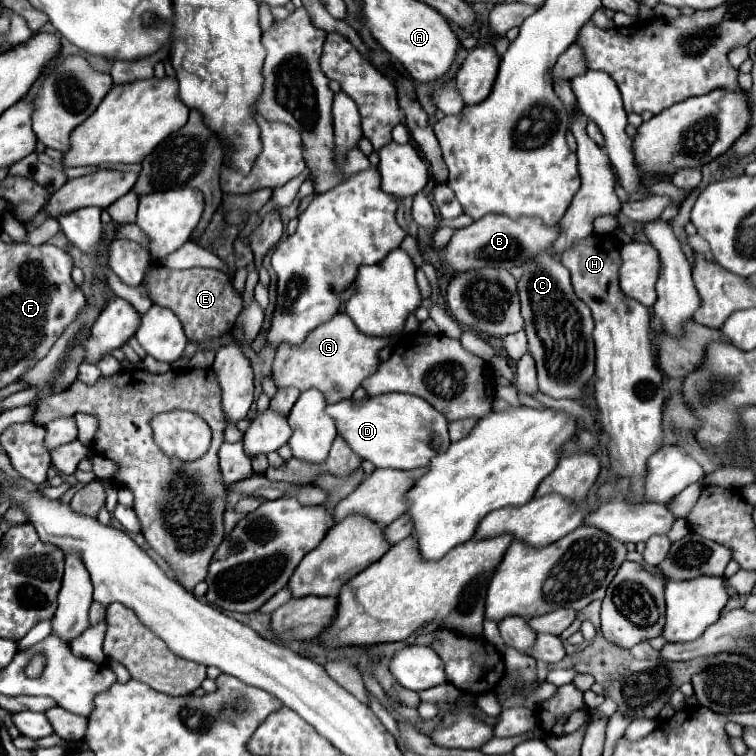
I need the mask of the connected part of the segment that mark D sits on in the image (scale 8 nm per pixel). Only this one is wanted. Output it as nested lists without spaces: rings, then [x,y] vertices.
[[[380,394],[370,396],[362,406],[354,408],[348,400],[330,404],[326,412],[336,420],[338,432],[344,436],[348,446],[362,458],[372,462],[376,468],[414,470],[428,466],[432,454],[448,450],[448,420],[440,416],[424,398],[410,394]]]

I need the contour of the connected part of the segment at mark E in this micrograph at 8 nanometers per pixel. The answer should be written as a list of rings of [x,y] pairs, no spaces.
[[[152,264],[146,270],[146,276],[140,284],[150,296],[152,304],[170,308],[182,322],[184,332],[190,342],[210,342],[224,336],[230,326],[234,326],[240,310],[242,296],[234,290],[228,274],[210,268],[192,268],[192,270],[170,270],[160,264]]]

